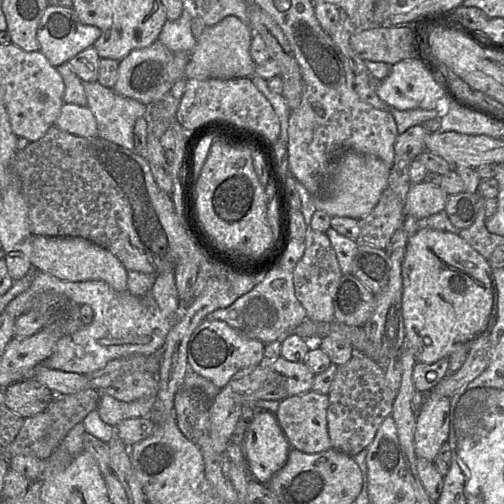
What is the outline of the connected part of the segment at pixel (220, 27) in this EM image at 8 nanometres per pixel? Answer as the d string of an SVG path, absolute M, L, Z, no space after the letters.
M227 16L212 26L206 26L197 38L195 48L189 53L189 61L184 68L184 78L188 79L232 79L258 76L265 80L280 76L280 67L272 59L256 64L250 55L252 32L249 26L235 16Z

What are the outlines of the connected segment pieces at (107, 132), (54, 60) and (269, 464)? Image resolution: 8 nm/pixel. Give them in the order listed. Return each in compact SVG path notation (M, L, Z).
M97 81L83 84L87 97L86 106L96 119L98 136L134 151L134 124L144 116L146 105L121 96Z
M48 5L37 27L37 40L40 50L54 67L68 62L76 54L93 46L102 35L100 28L83 24L78 19L73 7Z
M257 411L242 445L250 476L267 485L273 475L286 464L291 449L276 414Z

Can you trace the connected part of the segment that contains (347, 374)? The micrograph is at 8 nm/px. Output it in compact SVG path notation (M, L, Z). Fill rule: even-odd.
M353 349L351 359L337 366L328 393L327 423L332 448L351 457L365 450L385 418L391 416L395 396L386 384L384 370Z

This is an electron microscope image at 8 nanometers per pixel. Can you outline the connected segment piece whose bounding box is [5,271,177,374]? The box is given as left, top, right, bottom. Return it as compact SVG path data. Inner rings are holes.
M42 271L35 272L29 288L17 295L5 310L16 319L32 310L34 300L44 292L62 294L77 305L86 304L93 310L92 322L71 335L61 336L53 353L40 364L69 373L90 374L114 359L159 353L177 318L168 319L150 296L135 296L128 290L120 293L100 280L66 281Z

